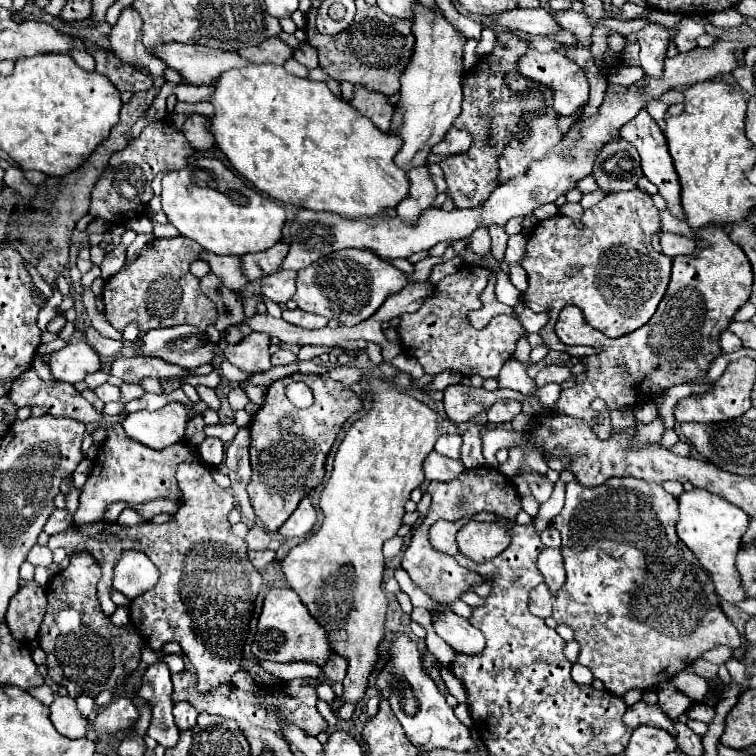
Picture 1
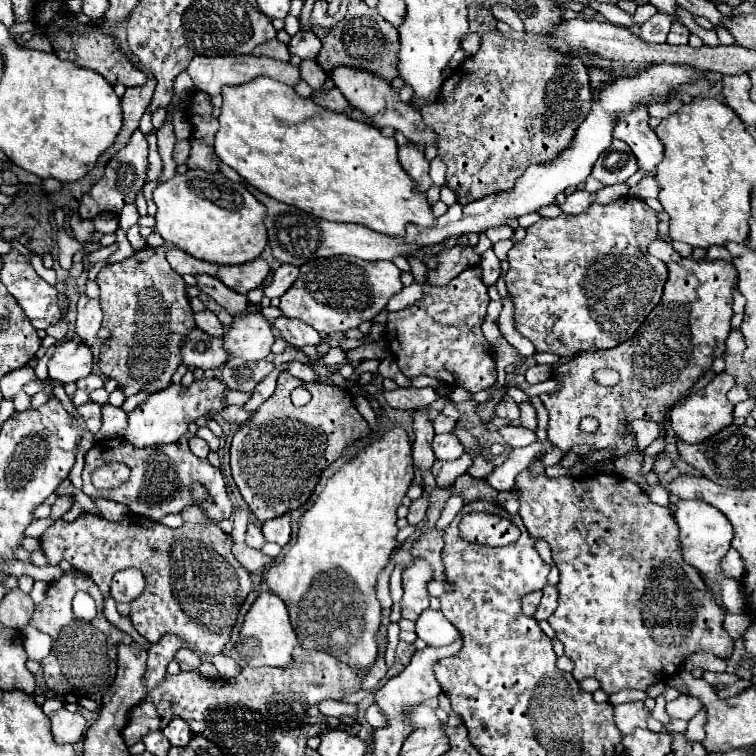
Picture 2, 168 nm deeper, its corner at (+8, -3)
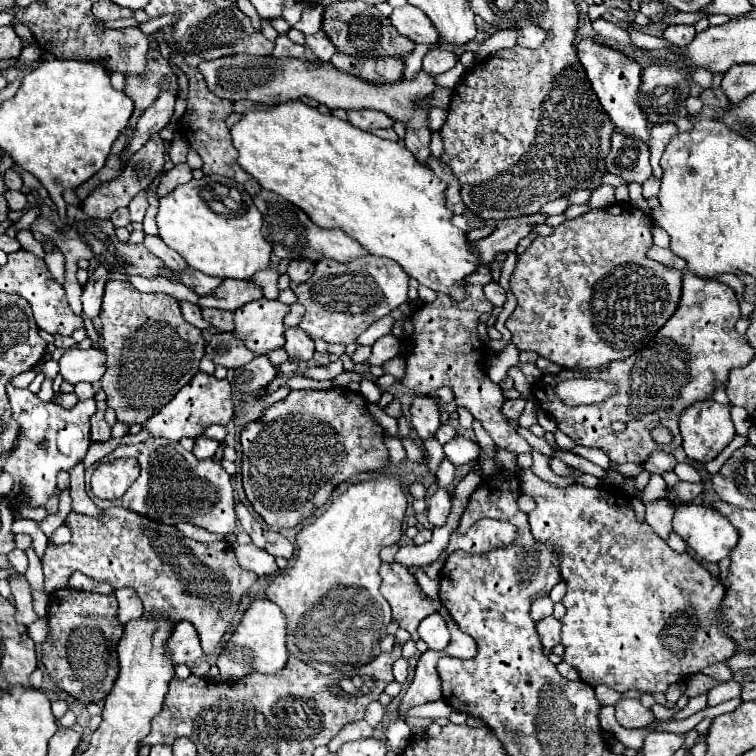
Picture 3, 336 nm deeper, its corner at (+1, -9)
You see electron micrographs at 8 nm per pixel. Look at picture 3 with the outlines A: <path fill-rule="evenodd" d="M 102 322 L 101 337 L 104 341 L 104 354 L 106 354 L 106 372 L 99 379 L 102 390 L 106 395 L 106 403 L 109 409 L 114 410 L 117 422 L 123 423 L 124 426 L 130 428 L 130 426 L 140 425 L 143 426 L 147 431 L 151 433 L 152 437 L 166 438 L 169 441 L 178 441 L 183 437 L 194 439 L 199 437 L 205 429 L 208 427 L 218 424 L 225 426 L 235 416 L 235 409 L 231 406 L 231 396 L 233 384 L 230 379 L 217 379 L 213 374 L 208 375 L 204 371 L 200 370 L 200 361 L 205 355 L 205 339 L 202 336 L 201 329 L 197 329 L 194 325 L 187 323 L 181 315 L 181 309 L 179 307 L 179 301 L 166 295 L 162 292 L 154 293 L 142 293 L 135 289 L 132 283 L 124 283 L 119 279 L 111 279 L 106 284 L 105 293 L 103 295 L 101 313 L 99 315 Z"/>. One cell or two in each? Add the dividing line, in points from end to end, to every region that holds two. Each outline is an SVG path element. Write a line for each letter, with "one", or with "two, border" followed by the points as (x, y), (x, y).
A: two, border (200, 371), (171, 399), (142, 425)

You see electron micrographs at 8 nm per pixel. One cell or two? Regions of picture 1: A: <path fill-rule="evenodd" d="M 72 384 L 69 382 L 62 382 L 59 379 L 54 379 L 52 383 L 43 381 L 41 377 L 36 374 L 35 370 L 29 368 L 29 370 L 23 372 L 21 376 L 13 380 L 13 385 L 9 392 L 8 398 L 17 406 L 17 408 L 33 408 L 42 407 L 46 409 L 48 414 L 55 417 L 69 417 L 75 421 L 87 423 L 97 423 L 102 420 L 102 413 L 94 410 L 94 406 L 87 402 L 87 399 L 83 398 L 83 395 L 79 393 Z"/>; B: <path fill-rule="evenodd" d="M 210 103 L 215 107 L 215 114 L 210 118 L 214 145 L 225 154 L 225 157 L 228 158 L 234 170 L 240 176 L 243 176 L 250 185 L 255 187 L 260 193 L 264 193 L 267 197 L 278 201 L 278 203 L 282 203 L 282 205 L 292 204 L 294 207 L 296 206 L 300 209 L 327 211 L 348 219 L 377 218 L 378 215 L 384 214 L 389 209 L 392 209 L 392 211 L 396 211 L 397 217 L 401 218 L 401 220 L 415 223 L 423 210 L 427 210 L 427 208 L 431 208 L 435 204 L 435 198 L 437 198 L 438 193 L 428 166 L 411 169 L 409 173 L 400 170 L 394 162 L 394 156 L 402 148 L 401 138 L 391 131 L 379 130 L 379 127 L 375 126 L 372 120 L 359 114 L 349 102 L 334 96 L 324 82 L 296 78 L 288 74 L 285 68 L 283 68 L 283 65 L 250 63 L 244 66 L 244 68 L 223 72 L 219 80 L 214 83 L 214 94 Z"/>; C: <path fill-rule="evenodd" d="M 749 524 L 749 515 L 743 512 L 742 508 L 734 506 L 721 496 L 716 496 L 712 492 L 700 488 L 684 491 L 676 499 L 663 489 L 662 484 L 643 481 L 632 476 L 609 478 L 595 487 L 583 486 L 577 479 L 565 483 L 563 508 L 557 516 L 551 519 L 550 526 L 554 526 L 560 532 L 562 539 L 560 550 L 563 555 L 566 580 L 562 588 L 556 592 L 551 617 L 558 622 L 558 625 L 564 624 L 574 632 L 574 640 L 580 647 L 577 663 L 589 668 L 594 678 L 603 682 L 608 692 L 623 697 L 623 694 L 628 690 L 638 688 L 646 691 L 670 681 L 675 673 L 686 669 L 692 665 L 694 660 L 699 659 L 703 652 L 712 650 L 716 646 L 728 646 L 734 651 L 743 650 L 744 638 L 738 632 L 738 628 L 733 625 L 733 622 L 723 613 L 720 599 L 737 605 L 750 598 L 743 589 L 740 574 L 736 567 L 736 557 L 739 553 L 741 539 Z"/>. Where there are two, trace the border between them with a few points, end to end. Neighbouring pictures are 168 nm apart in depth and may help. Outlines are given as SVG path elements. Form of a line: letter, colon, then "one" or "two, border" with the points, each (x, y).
A: one
B: two, border (408, 173), (408, 196), (397, 205), (396, 210)
C: two, border (678, 499), (677, 520), (675, 524), (676, 534), (709, 574), (714, 589), (720, 598)

